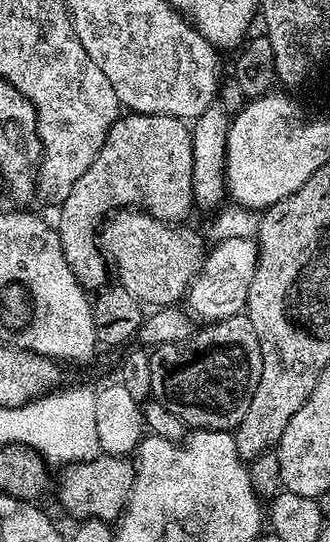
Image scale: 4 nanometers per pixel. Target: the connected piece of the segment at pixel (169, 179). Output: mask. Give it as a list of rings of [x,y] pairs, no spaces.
[[[132,112],[118,117],[116,124],[107,132],[103,148],[99,148],[99,156],[91,160],[91,168],[87,168],[87,172],[83,172],[83,176],[75,180],[75,188],[71,188],[67,200],[61,203],[61,223],[56,223],[55,229],[61,237],[63,256],[67,256],[67,264],[71,264],[71,272],[75,272],[79,284],[86,291],[97,292],[106,285],[107,258],[99,249],[99,227],[110,214],[122,208],[140,208],[159,220],[174,224],[184,223],[188,219],[185,217],[194,213],[193,131],[182,119],[162,114]]]

